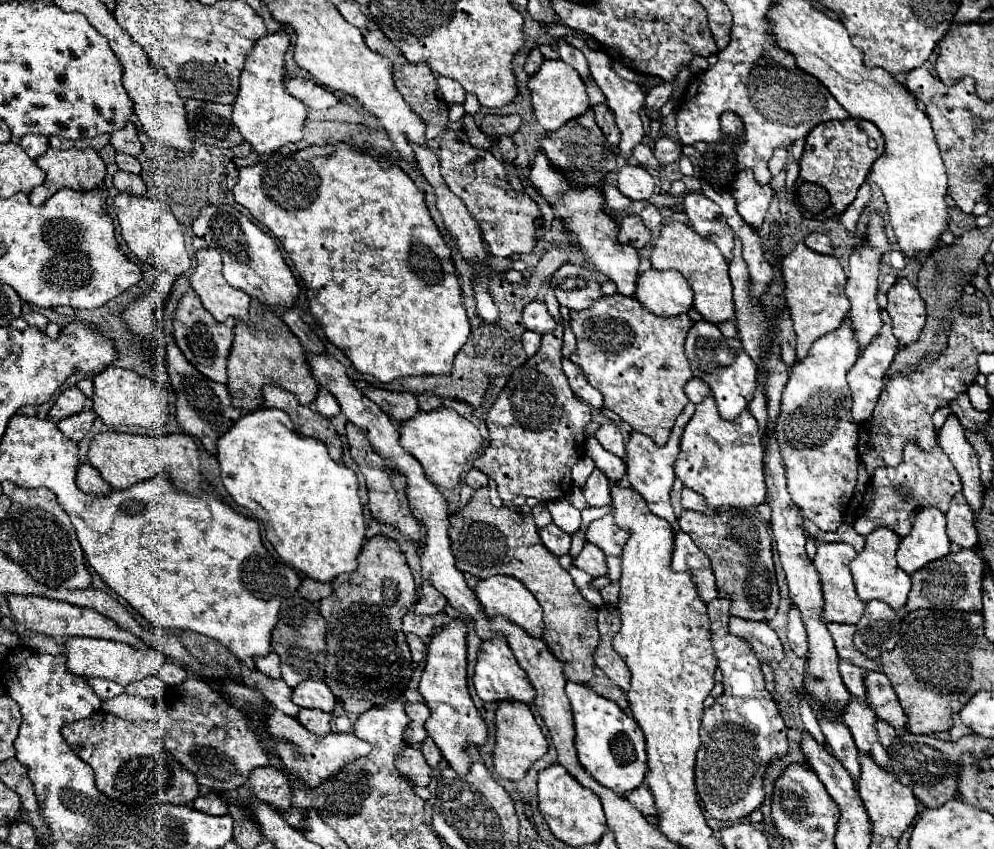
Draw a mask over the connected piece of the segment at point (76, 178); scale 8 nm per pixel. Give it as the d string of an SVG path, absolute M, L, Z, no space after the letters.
M49 147L39 159L37 159L37 165L47 173L47 179L43 181L43 185L35 187L31 193L29 193L29 201L33 205L43 205L53 193L57 193L59 189L63 187L69 187L69 189L77 189L77 191L91 191L95 187L99 187L103 183L103 177L105 177L105 163L101 161L101 157L93 151L93 149L53 149Z

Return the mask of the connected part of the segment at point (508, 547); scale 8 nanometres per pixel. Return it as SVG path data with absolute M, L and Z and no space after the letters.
M481 487L475 491L473 499L451 517L449 537L455 565L463 573L473 573L479 579L511 575L535 595L545 611L543 639L547 647L563 663L563 673L569 681L587 685L593 679L593 653L599 641L597 609L581 595L571 575L559 565L559 557L543 545L533 523L531 509L527 505L495 507L489 501L489 489Z

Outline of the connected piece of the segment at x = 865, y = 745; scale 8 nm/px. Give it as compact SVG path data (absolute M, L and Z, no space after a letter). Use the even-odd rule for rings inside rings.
M851 699L845 713L843 713L843 721L845 725L849 727L853 739L855 739L855 745L859 749L859 753L867 753L871 755L879 767L887 769L889 767L889 759L887 759L887 751L885 747L879 743L877 739L877 733L875 733L875 727L873 723L877 721L875 713L867 707L865 701L857 701L857 699Z

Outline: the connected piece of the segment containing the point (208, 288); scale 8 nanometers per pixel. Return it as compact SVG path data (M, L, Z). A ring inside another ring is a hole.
M201 249L195 253L197 267L191 275L191 287L197 291L203 307L213 313L217 321L225 321L227 317L247 319L251 297L243 293L243 289L235 289L227 285L221 273L221 255L217 251Z

